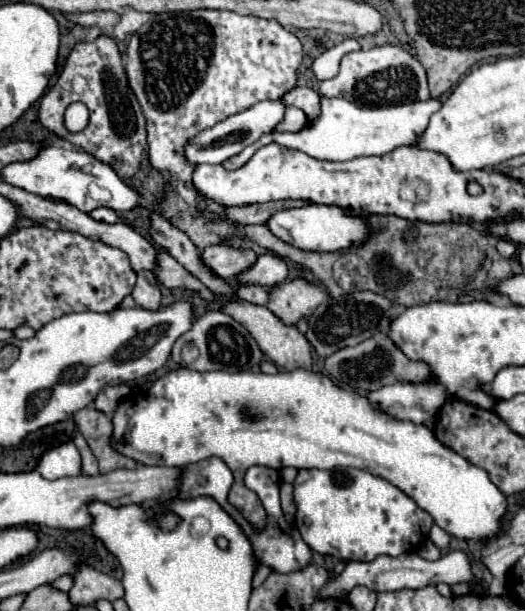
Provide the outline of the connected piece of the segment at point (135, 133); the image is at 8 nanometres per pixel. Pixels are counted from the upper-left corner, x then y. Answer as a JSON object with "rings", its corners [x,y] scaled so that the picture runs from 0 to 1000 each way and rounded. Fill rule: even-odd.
{"rings":[[[194,57],[168,70],[145,70],[126,97],[118,119],[110,123],[110,133],[76,162],[72,191],[91,214],[133,231],[137,237],[149,237],[187,264],[213,270],[213,277],[236,296],[248,296],[259,286],[267,257],[278,247],[278,195],[255,149],[244,139],[232,90],[213,61]],[[141,165],[156,165],[171,182],[171,201],[152,218],[130,218],[122,208],[122,182]]]}

